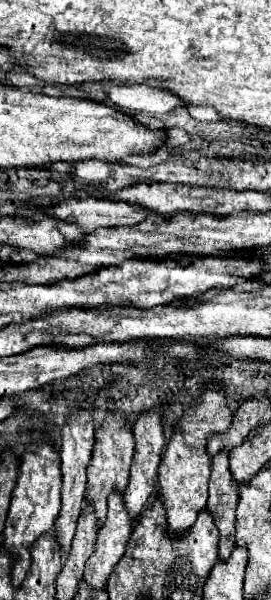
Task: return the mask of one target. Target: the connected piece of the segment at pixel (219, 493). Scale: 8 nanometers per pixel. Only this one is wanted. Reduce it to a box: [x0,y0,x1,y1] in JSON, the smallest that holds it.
[208,451,238,559]

